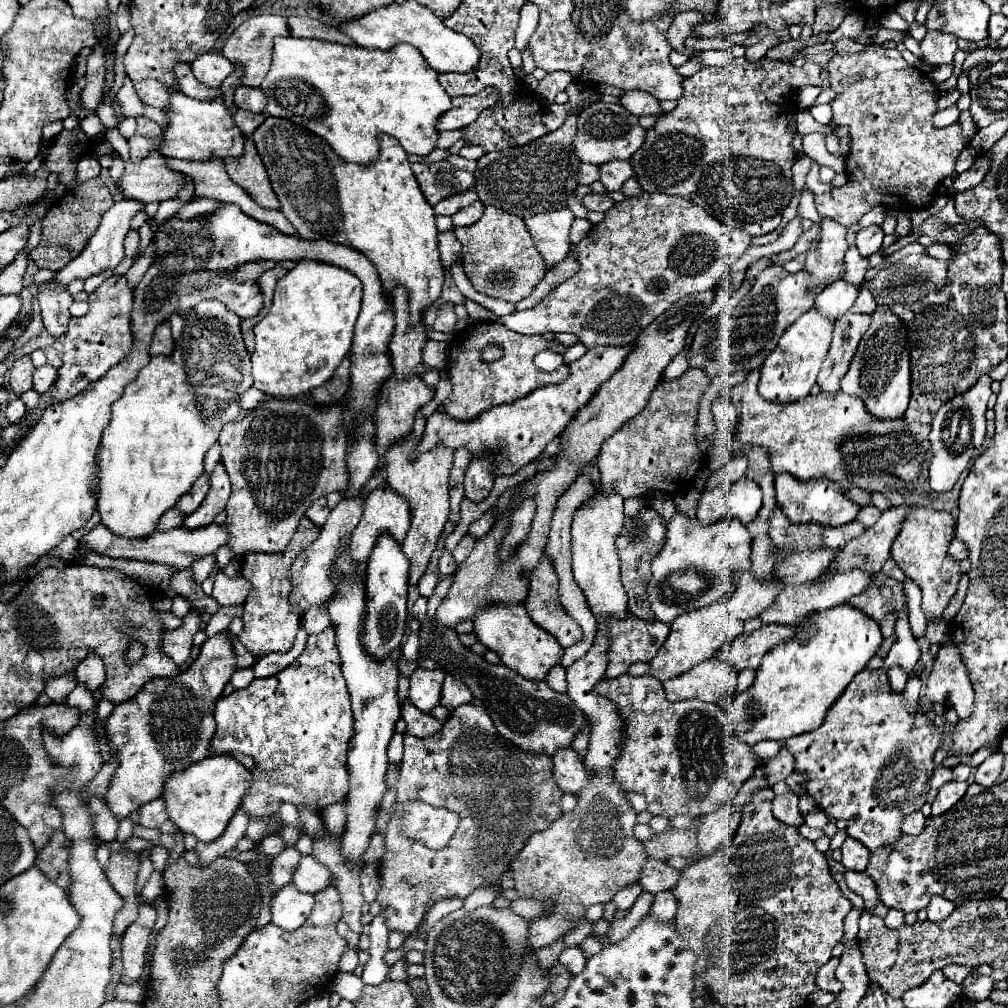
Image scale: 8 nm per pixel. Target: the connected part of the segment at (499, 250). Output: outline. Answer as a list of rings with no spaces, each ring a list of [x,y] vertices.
[[[485,206],[483,218],[471,226],[455,228],[455,236],[463,246],[461,266],[473,288],[485,296],[519,302],[527,298],[545,276],[543,258],[535,248],[525,222],[513,214],[503,214],[493,206]]]

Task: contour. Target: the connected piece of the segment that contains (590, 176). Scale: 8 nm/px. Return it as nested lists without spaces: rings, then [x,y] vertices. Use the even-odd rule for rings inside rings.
[[[581,164],[579,168],[579,184],[593,184],[595,180],[599,180],[599,166],[595,164]]]

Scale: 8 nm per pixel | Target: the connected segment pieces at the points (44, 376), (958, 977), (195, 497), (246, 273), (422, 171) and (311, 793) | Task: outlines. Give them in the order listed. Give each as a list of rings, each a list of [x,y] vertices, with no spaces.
[[[45,364],[43,368],[37,368],[33,374],[33,388],[39,394],[45,394],[57,380],[57,368],[53,368],[51,364]]]
[[[957,964],[945,966],[941,972],[943,972],[943,976],[945,976],[947,980],[953,980],[955,984],[961,984],[961,982],[971,974],[971,970],[967,970],[967,968],[963,968],[963,966],[957,966]]]
[[[203,474],[203,476],[197,478],[195,486],[179,500],[179,506],[175,506],[175,508],[183,510],[185,514],[187,514],[187,512],[193,512],[195,508],[199,508],[199,504],[201,504],[203,498],[207,496],[207,492],[209,492],[209,474]]]
[[[259,260],[259,262],[247,262],[243,264],[243,268],[237,270],[235,278],[239,278],[239,282],[245,282],[245,280],[257,280],[265,270],[273,268],[277,262],[275,260]]]
[[[447,160],[435,164],[411,164],[411,170],[419,182],[423,196],[431,206],[435,206],[447,196],[471,190],[475,186],[473,174],[457,170]]]
[[[327,628],[321,634],[311,634],[303,654],[279,674],[255,678],[247,688],[219,698],[215,704],[215,722],[217,732],[211,740],[211,748],[217,754],[239,752],[251,756],[259,766],[255,776],[251,776],[253,786],[247,798],[243,798],[241,806],[249,820],[271,822],[279,814],[279,804],[283,802],[321,814],[329,804],[341,802],[347,796],[347,750],[353,736],[353,712],[345,678],[341,674],[341,658],[337,652],[333,628]]]

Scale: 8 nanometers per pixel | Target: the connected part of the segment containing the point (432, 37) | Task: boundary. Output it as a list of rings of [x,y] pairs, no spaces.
[[[407,2],[403,6],[393,4],[383,10],[373,10],[371,14],[363,16],[355,22],[345,22],[343,28],[339,28],[339,30],[349,34],[359,46],[365,46],[365,48],[391,50],[393,46],[407,42],[407,44],[415,46],[423,54],[423,58],[429,62],[429,66],[433,70],[437,70],[439,74],[447,74],[447,72],[467,74],[467,72],[473,72],[481,60],[481,54],[475,48],[475,44],[471,42],[471,38],[447,28],[441,18],[437,18],[435,14],[431,14],[431,10],[427,10],[425,6],[421,6],[417,2]]]

